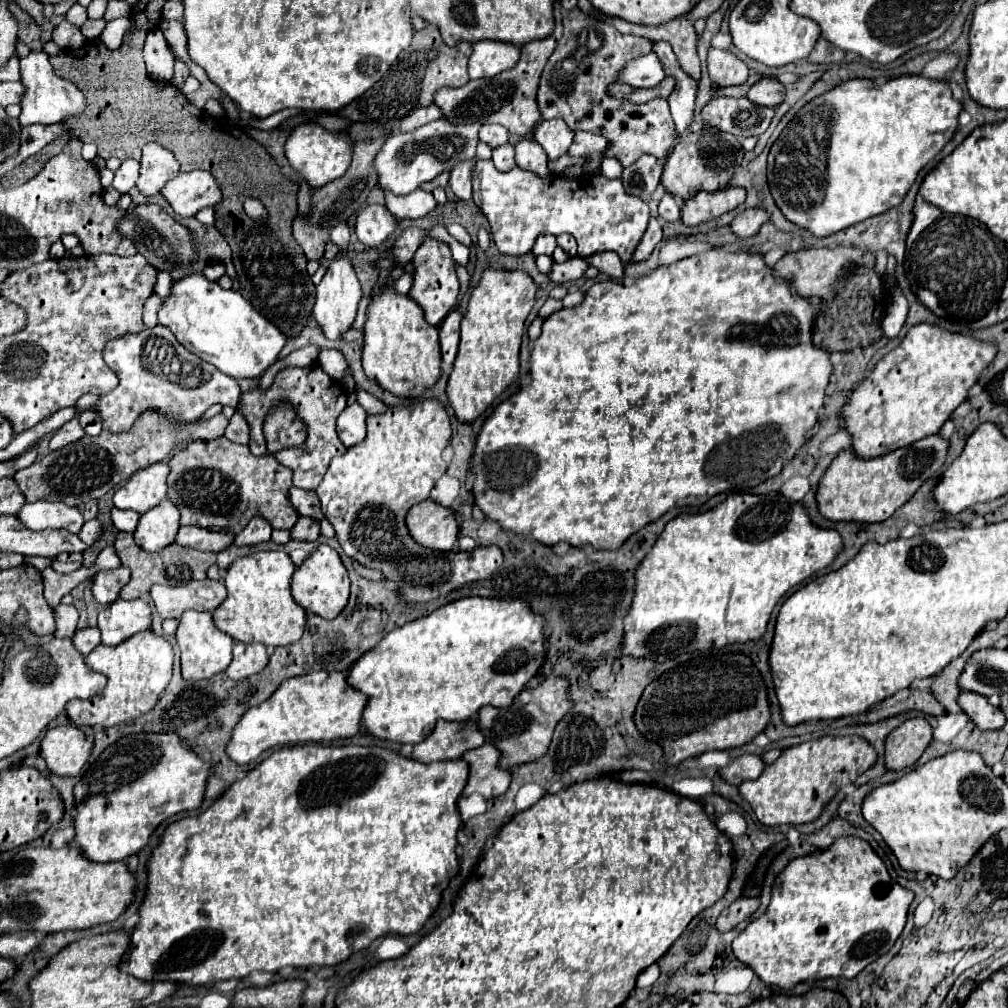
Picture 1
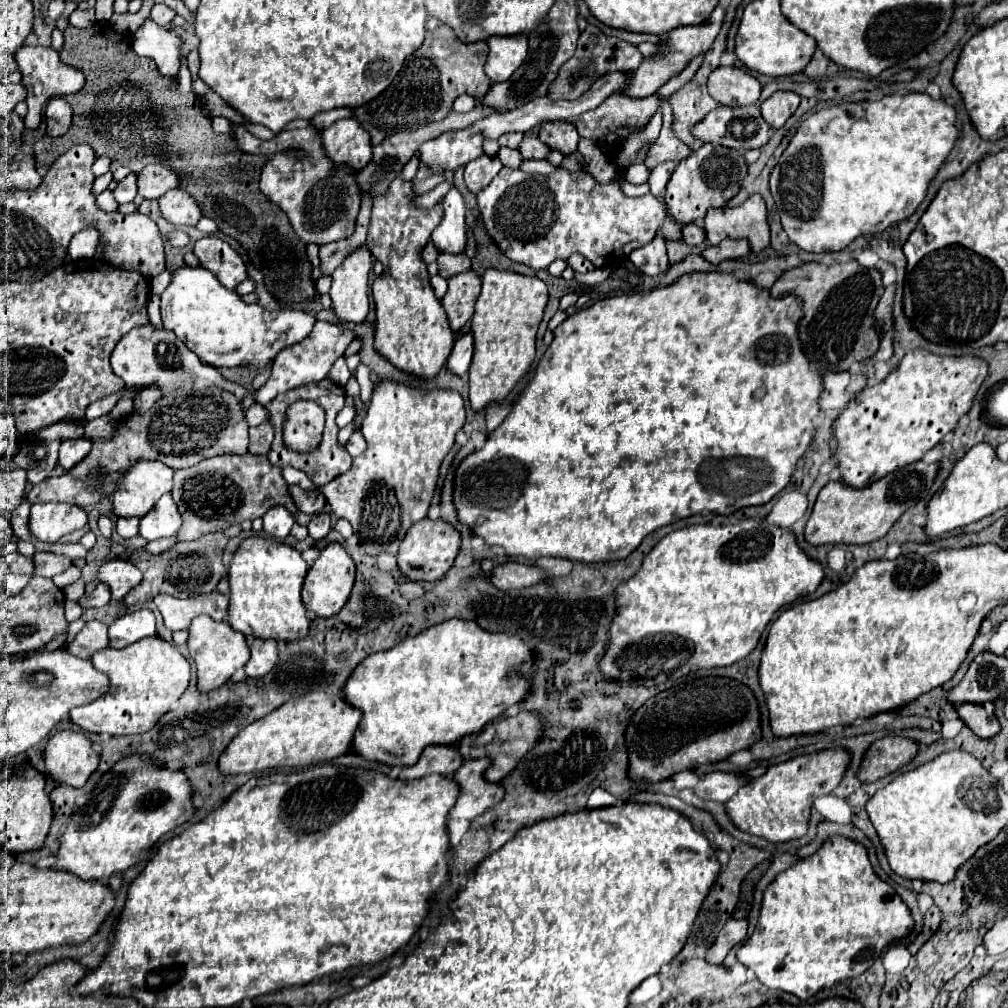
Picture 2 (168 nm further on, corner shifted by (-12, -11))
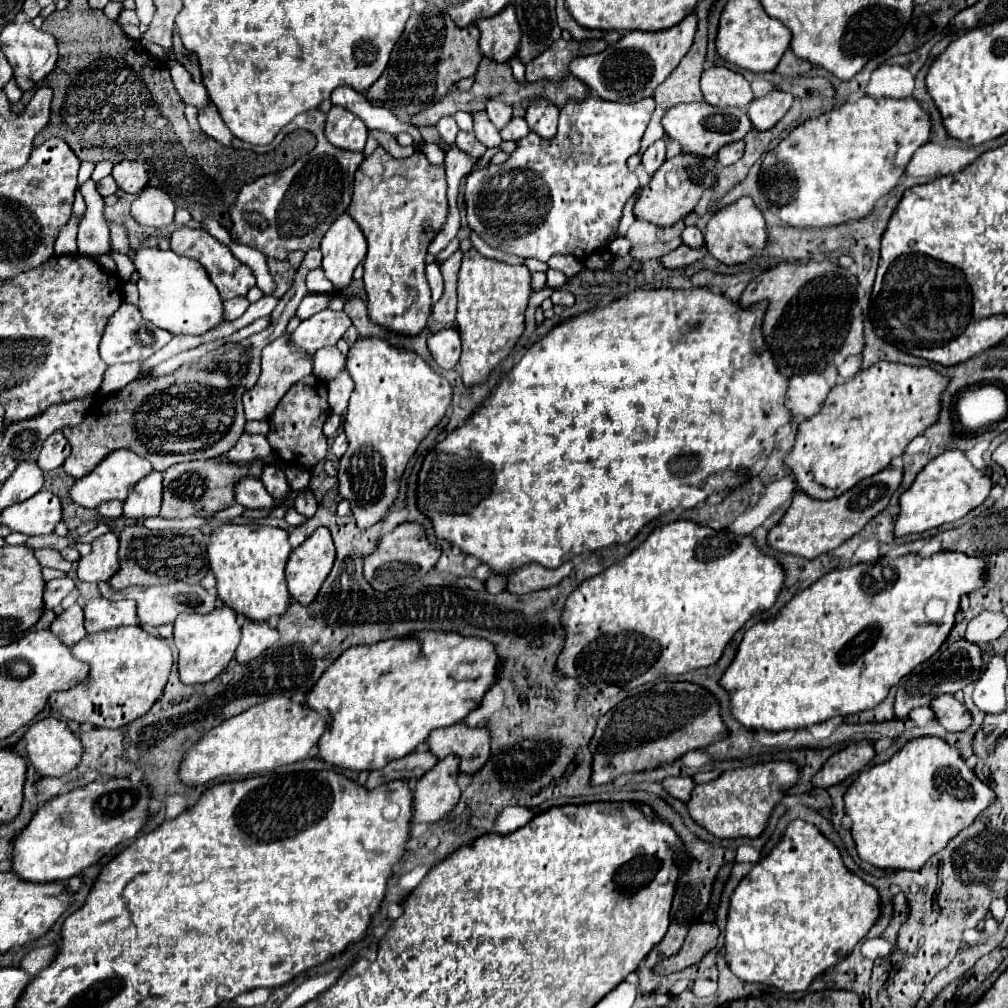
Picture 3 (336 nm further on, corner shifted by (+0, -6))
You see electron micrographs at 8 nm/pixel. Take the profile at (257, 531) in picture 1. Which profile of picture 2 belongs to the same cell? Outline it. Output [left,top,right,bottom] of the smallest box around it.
[262,506,296,540]

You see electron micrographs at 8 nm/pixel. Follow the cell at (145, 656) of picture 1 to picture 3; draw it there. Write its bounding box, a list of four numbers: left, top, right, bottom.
[48,627,172,729]

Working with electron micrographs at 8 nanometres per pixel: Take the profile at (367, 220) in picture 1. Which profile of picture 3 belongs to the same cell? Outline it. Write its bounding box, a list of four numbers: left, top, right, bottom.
[348,147,446,337]

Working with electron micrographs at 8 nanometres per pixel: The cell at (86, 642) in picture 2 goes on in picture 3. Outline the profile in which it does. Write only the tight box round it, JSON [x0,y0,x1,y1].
[50,603,84,647]

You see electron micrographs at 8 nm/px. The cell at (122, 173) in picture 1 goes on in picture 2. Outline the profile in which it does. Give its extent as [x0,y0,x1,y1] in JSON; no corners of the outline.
[114,172,136,204]

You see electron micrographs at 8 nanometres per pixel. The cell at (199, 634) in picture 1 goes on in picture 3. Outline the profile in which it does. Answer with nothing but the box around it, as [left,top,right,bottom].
[174,607,240,685]

